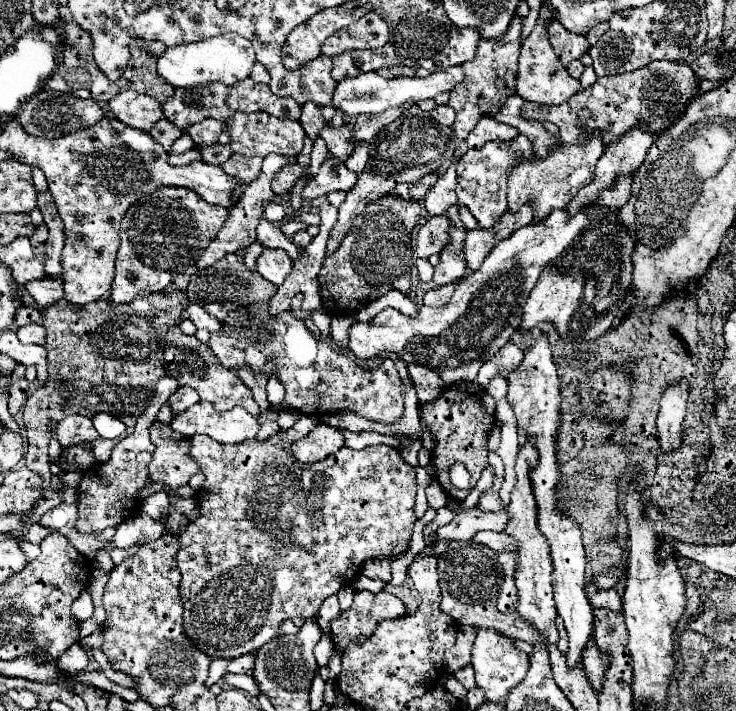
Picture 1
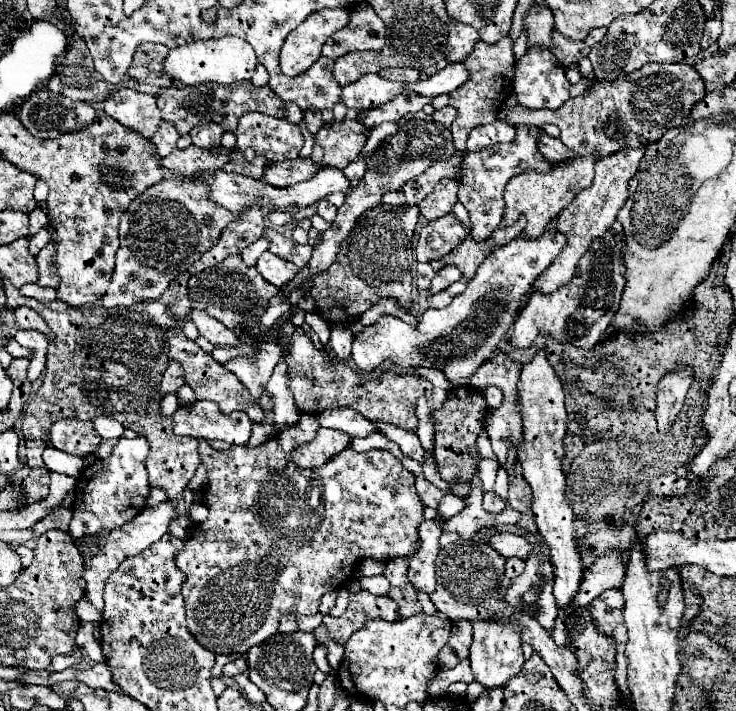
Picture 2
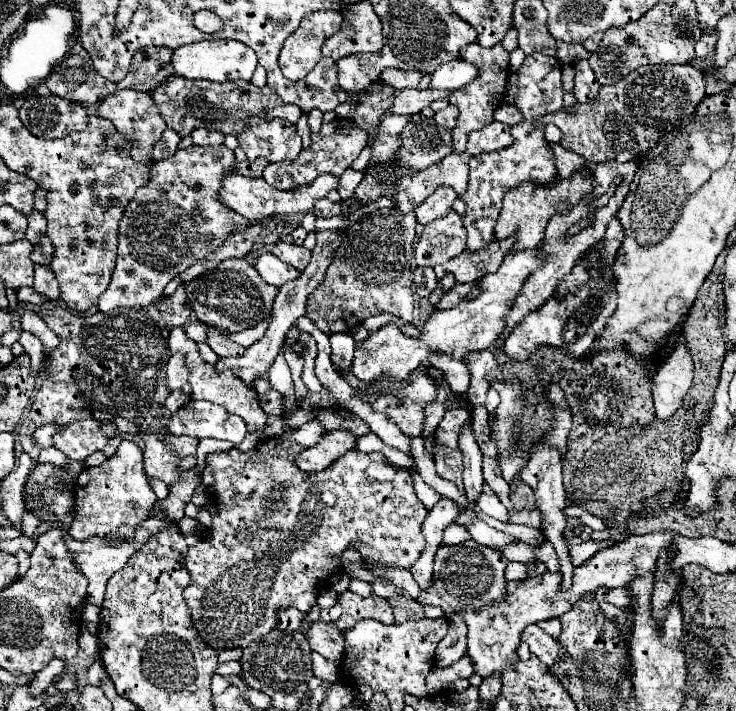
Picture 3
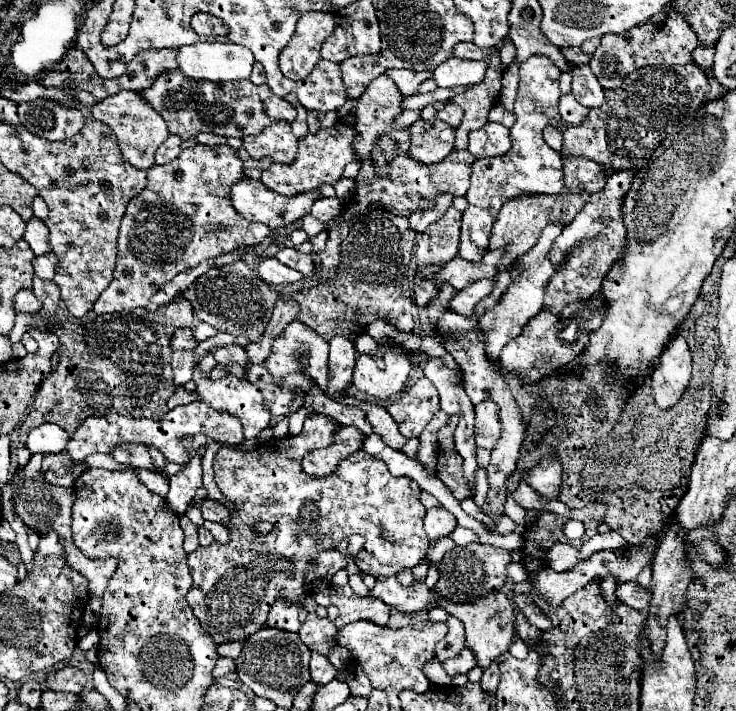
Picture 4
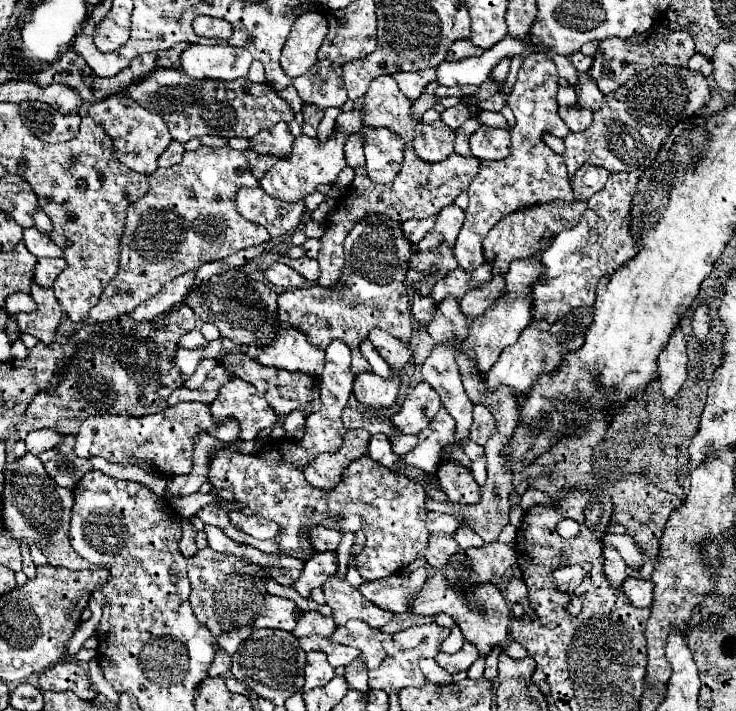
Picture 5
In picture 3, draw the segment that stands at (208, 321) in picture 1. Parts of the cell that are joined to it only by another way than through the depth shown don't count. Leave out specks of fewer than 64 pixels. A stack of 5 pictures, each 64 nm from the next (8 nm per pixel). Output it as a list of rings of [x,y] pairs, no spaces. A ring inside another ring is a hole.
[[[204,324],[206,326],[206,332],[208,332],[208,338],[206,342],[210,344],[210,348],[220,356],[220,358],[226,358],[226,356],[242,356],[244,354],[244,346],[232,342],[228,338],[226,332],[222,332],[218,326],[214,324]]]

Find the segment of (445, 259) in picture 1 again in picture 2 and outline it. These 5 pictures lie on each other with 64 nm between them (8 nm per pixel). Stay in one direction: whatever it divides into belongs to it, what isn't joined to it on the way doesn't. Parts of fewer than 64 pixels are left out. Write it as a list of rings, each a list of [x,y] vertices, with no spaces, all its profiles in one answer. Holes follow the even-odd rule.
[[[444,264],[444,266],[436,272],[436,276],[432,278],[430,292],[432,292],[432,294],[434,294],[434,292],[440,292],[440,290],[448,288],[452,282],[458,282],[458,280],[462,280],[460,268],[454,266],[454,264]]]

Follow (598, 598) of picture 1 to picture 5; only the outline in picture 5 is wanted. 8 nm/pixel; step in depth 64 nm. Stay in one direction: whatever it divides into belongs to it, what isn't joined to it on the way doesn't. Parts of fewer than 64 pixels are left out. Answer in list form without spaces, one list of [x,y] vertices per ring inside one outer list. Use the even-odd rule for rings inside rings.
[[[626,578],[622,584],[622,592],[636,608],[648,608],[652,604],[652,584],[638,578]]]

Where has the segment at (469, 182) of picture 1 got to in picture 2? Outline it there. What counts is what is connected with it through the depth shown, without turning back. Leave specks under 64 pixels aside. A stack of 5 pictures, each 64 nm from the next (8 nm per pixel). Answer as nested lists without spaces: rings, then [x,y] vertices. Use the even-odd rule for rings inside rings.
[[[518,126],[516,138],[508,144],[496,144],[492,148],[484,148],[480,152],[466,152],[462,170],[460,170],[460,186],[458,200],[470,212],[472,236],[476,240],[486,240],[502,222],[504,216],[504,186],[506,182],[524,170],[548,170],[550,162],[538,152],[538,128],[536,126]]]

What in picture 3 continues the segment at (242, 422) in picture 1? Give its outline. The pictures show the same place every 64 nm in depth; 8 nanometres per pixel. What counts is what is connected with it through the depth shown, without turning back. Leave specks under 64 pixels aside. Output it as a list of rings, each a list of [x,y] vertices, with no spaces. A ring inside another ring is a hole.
[[[190,400],[178,412],[174,412],[168,428],[162,430],[160,436],[164,436],[166,432],[172,432],[176,436],[188,434],[198,440],[202,440],[202,438],[228,440],[234,446],[238,446],[244,440],[244,436],[248,434],[246,422],[240,416],[236,416],[236,414],[230,416],[218,404],[204,402],[204,400],[202,402]]]

